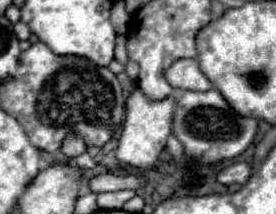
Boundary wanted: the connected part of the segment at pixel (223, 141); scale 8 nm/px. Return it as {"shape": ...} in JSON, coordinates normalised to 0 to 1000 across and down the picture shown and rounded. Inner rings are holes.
{"shape":[[[761,416],[739,435],[674,425],[638,491],[623,621],[667,678],[667,715],[696,743],[717,743],[746,771],[775,771],[819,743],[848,743],[884,715],[935,612],[935,565],[920,547],[862,537],[826,472],[797,444],[797,425]]]}

